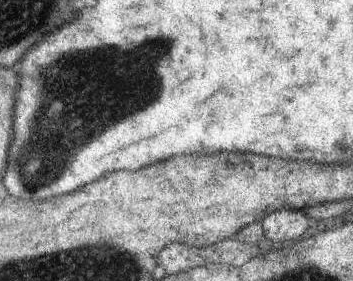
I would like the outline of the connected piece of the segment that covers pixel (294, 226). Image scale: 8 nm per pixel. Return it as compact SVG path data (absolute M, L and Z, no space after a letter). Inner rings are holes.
M286 209L272 212L260 222L263 224L264 237L276 243L299 240L300 236L310 227L311 218L303 209Z

